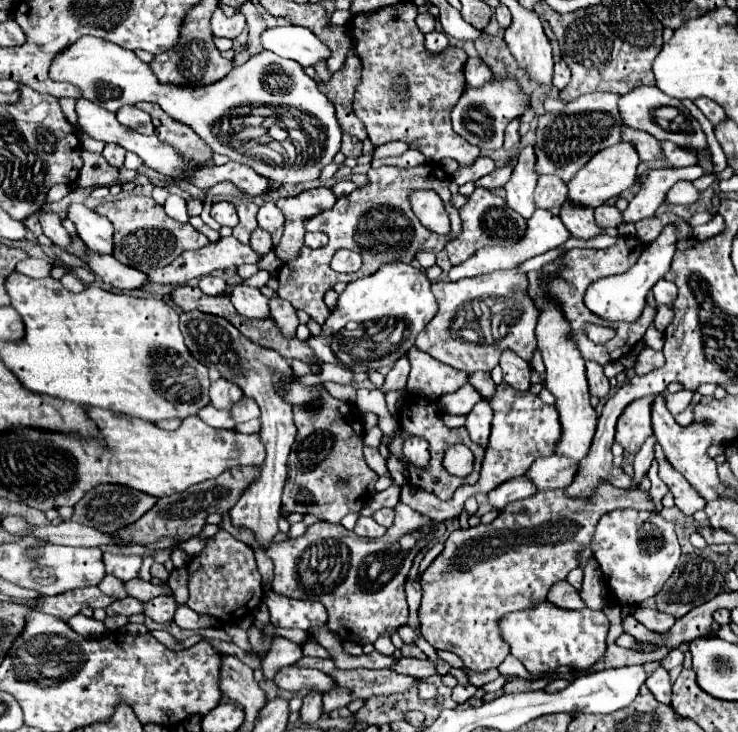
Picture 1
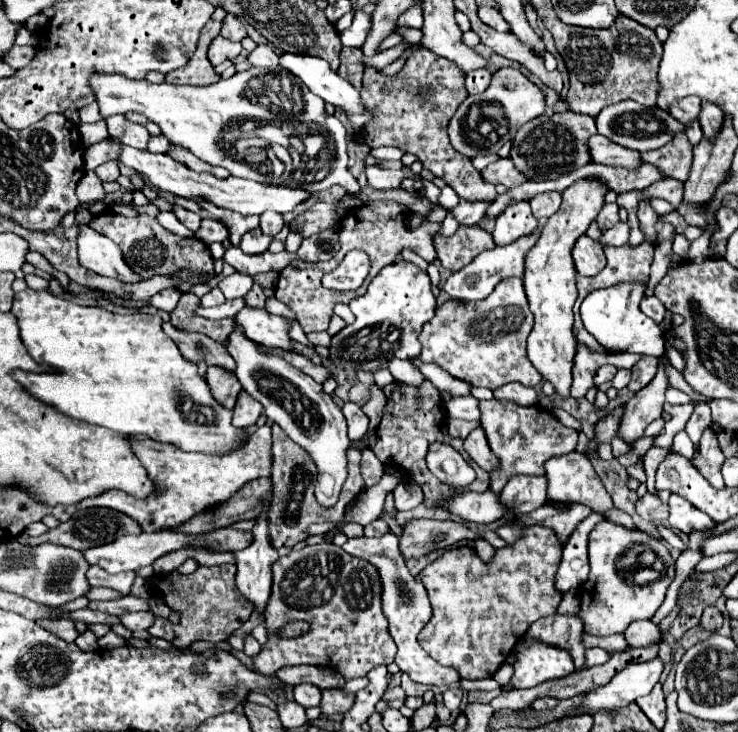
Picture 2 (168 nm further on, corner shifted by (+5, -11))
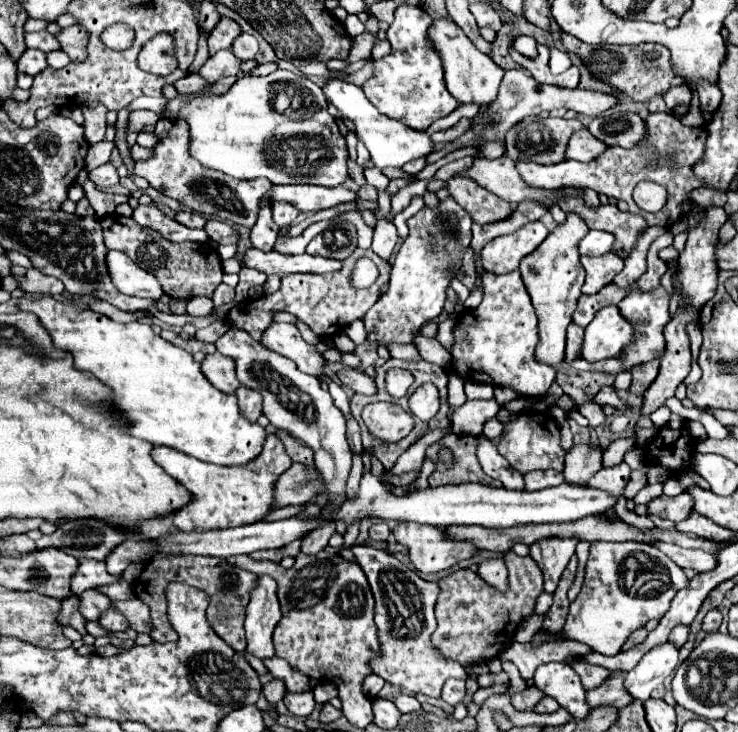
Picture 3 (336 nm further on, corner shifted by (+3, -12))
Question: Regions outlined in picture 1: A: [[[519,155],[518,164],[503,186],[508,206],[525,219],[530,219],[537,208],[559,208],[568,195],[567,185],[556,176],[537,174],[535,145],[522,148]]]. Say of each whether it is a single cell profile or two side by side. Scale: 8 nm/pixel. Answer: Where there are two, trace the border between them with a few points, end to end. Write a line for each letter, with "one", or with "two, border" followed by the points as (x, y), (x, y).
A: two, border (539, 175), (532, 192), (534, 204), (537, 207)

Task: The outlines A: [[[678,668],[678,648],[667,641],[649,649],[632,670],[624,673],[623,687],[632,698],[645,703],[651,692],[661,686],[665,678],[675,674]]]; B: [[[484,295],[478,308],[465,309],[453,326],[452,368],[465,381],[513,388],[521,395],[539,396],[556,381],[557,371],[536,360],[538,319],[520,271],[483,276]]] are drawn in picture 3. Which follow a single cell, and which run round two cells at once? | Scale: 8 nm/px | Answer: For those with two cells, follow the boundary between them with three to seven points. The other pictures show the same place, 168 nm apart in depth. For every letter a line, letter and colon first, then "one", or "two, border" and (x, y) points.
A: one
B: one

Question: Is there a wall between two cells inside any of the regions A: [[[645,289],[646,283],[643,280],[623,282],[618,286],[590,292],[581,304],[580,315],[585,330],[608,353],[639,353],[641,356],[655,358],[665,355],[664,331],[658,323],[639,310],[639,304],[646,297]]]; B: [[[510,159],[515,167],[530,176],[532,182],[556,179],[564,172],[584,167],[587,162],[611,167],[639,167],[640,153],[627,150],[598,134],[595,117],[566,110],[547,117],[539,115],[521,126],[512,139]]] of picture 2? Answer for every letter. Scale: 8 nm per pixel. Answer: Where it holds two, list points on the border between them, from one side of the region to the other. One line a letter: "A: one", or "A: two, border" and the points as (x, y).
A: one
B: two, border (597, 134), (593, 134), (586, 141), (586, 149), (591, 161)

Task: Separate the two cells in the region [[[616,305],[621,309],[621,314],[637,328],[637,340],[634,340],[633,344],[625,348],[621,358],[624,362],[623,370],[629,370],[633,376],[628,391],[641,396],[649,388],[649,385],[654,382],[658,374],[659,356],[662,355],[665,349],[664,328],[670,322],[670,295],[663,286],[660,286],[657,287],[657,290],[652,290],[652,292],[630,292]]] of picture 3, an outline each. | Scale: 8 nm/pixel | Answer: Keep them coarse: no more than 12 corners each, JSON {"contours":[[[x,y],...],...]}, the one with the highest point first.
{"contours":[[[633,291],[616,305],[637,328],[623,370],[659,358],[670,322],[668,292]],[[659,358],[631,368],[628,391],[643,395],[657,377]]]}

